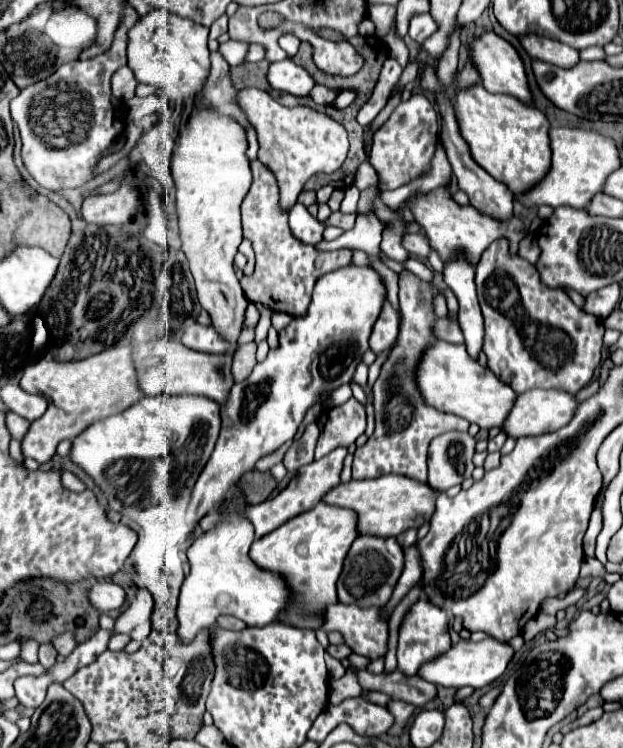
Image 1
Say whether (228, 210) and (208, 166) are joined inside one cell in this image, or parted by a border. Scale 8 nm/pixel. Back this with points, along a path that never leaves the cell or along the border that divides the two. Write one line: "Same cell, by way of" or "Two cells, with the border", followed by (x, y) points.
Same cell, by way of (216, 187)

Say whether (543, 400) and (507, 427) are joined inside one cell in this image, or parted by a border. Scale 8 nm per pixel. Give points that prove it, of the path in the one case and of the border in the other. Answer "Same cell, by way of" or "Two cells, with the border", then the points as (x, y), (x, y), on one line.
Same cell, by way of (534, 425)

